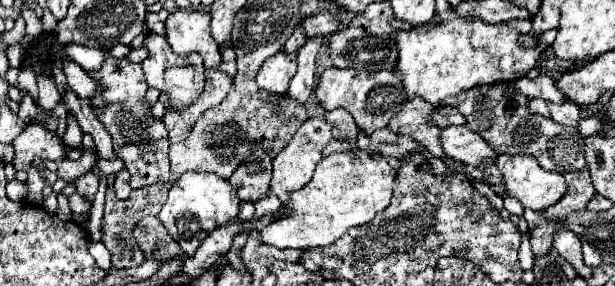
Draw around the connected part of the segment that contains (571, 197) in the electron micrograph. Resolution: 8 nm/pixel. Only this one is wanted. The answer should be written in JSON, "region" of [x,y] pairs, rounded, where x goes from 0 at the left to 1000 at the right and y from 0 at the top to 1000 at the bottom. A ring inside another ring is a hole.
{"region":[[[958,584],[941,591],[941,598],[919,605],[919,633],[925,647],[922,675],[919,675],[919,689],[906,717],[886,731],[886,752],[889,759],[919,759],[928,738],[945,738],[945,731],[951,731],[951,717],[971,675],[967,654],[964,654],[964,633],[961,633]]]}

